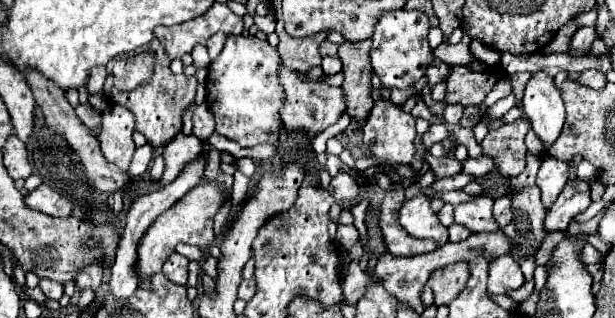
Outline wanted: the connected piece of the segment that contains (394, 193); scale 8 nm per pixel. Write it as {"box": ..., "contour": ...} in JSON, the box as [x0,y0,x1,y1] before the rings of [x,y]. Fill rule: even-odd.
{"box":[380,186,438,256],"contour":[[[396,186],[386,192],[384,202],[380,206],[380,228],[386,238],[388,250],[394,256],[416,256],[416,254],[428,254],[438,248],[438,242],[432,240],[418,240],[412,238],[398,222],[398,208],[404,200],[404,186]]]}

